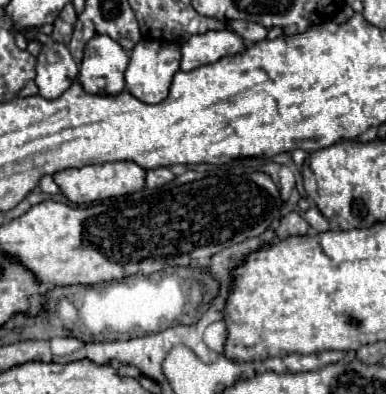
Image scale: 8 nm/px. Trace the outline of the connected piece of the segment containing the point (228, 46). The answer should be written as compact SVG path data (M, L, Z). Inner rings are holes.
M209 30L203 34L193 34L183 44L181 70L189 72L205 64L213 64L223 56L235 56L245 52L245 42L233 30Z

